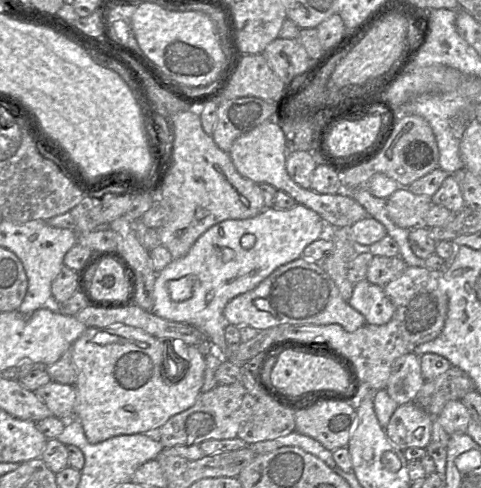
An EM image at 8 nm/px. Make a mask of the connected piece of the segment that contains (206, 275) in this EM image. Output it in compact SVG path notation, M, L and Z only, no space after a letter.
M297 203L292 208L286 210L280 210L274 207L265 208L258 215L251 218L228 219L220 223L217 223L212 227L210 227L207 231L205 231L195 241L195 243L192 245L189 252L184 257L181 257L179 259L173 259L171 263L169 263L164 269L158 272L154 284L154 305L152 308L152 313L170 321L186 323L197 327L204 333L210 345L218 353L225 353L226 348L228 347L224 335L225 327L228 323L226 323L223 314L226 304L236 296L254 289L260 282L262 282L265 278L267 278L278 267L285 265L291 261L294 261L295 259L300 258L302 256L302 252L305 249L305 247L310 243L312 243L313 241L317 239L332 240L332 229L335 228L339 228L339 227L328 226L316 212L299 203Z

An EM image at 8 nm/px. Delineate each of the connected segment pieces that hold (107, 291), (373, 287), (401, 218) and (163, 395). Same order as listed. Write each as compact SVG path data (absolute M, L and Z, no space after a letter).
M103 259L93 273L90 292L100 300L124 300L129 296L130 281L123 265L112 259Z
M366 279L354 284L348 303L364 316L367 324L372 325L387 324L395 312L395 307L386 297L383 287Z
M399 187L386 200L389 218L401 228L411 230L422 226L426 212L433 205L427 195L416 195L408 187Z
M129 325L108 326L104 328L88 327L85 332L71 345L71 358L76 369L76 400L74 405L74 417L83 426L87 440L96 444L118 435L130 434L155 434L169 418L181 413L194 405L201 394L205 372L205 354L203 349L197 346L185 344L184 342L169 342L152 336L145 331Z

